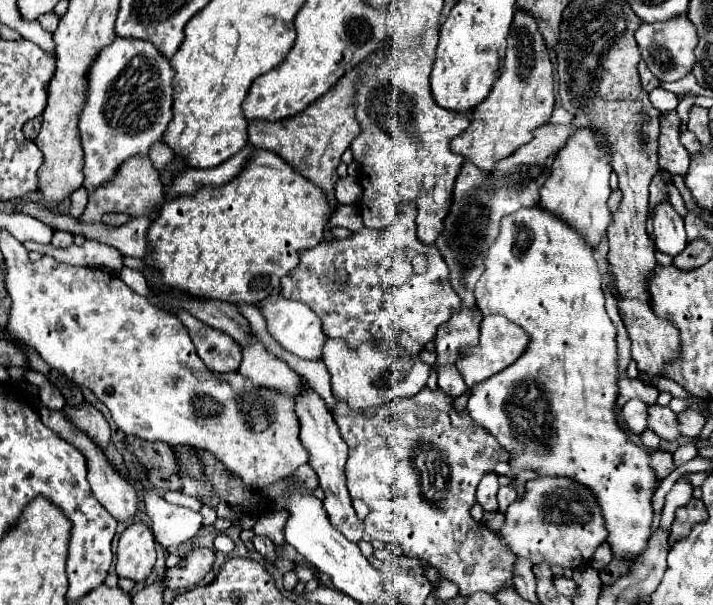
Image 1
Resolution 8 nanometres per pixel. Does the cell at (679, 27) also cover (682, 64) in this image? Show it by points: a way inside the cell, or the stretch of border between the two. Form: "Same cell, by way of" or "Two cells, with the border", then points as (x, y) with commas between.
Same cell, by way of (685, 52)

